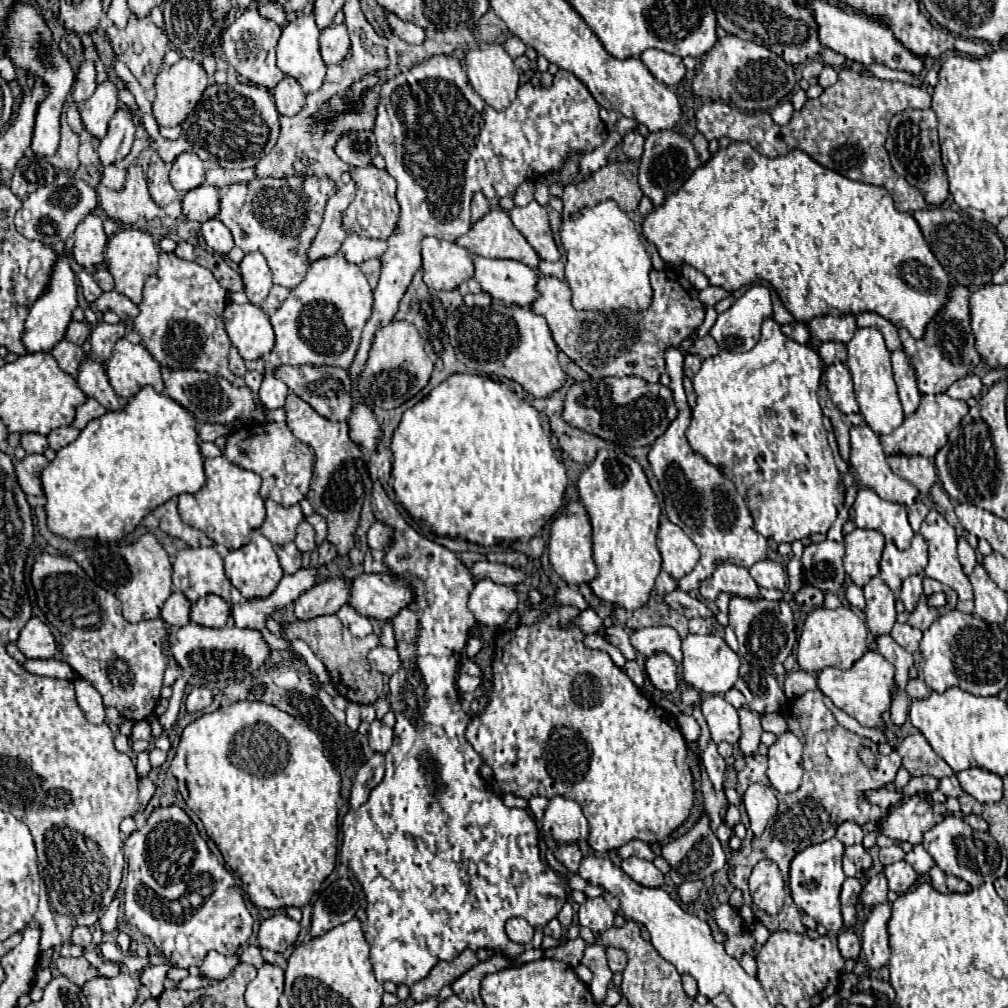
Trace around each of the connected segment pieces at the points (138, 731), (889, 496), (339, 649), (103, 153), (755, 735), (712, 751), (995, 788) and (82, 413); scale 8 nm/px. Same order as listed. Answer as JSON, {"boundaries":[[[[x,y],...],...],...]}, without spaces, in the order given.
{"boundaries":[[[[146,720],[136,722],[134,724],[134,728],[132,729],[130,740],[134,742],[140,739],[144,739],[147,741],[151,740],[151,728]]],[[[856,426],[850,430],[850,466],[854,470],[854,480],[858,484],[858,488],[870,488],[874,490],[880,498],[884,500],[890,500],[890,502],[896,502],[896,504],[914,504],[916,496],[918,496],[918,490],[902,480],[900,476],[896,476],[888,462],[886,462],[886,456],[882,452],[882,446],[880,446],[880,440],[878,436],[870,430],[870,426]]],[[[336,614],[332,616],[318,616],[314,620],[308,620],[308,622],[292,622],[288,628],[288,634],[290,638],[300,638],[304,640],[312,652],[324,662],[328,674],[330,674],[330,680],[336,688],[336,692],[340,696],[344,696],[346,700],[350,702],[356,702],[356,704],[374,704],[378,698],[382,698],[384,694],[384,680],[382,680],[382,674],[380,672],[374,672],[368,664],[368,658],[366,654],[380,644],[378,636],[376,634],[370,634],[366,638],[356,638],[348,632],[348,628],[342,626],[342,622],[338,620]]],[[[120,106],[114,112],[114,116],[110,120],[108,134],[102,138],[100,148],[98,148],[100,162],[104,166],[116,164],[118,160],[122,160],[130,152],[134,136],[136,136],[136,130],[138,130],[138,126],[132,122],[132,116],[130,116],[132,110],[138,110],[138,106],[136,108]]],[[[740,708],[740,726],[742,726],[742,736],[740,736],[740,748],[744,754],[754,754],[760,746],[760,734],[764,732],[760,726],[760,716],[748,708]]],[[[710,742],[704,752],[702,752],[702,760],[704,760],[704,766],[706,766],[706,772],[710,776],[710,780],[714,782],[716,788],[722,788],[722,782],[724,782],[724,770],[726,770],[726,762],[724,758],[718,754],[716,750],[718,746],[714,742]]],[[[968,768],[958,772],[958,782],[962,784],[962,790],[974,796],[980,804],[998,802],[1002,798],[1002,778],[984,768]]],[[[86,398],[86,402],[84,402],[82,406],[78,406],[78,408],[76,408],[74,426],[76,426],[78,430],[82,430],[90,420],[94,420],[94,418],[102,416],[104,412],[106,412],[106,408],[104,408],[100,402],[96,402],[94,398]]]]}

